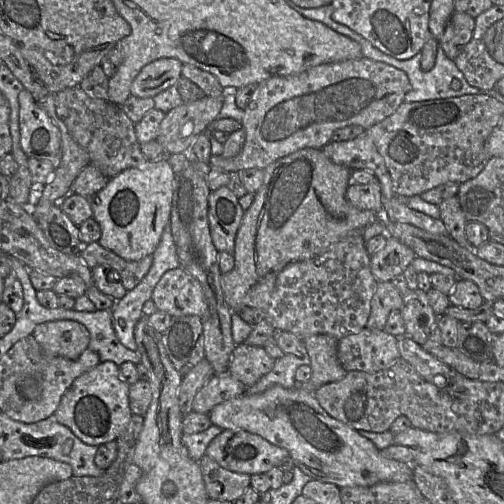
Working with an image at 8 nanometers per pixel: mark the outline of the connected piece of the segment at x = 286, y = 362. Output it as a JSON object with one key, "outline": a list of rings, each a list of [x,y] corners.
{"outline":[[[304,343],[300,344],[295,353],[284,354],[283,357],[275,360],[273,369],[253,386],[247,387],[244,395],[258,394],[275,385],[287,389],[296,387],[295,373],[302,365],[310,365],[310,357]]]}

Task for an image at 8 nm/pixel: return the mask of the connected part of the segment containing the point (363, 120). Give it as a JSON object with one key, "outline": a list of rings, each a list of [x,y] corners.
{"outline":[[[366,57],[325,63],[301,73],[271,77],[258,84],[250,103],[244,109],[241,128],[246,133],[246,139],[241,152],[233,158],[212,155],[209,166],[226,173],[247,169],[264,170],[278,159],[301,149],[322,149],[332,141],[332,135],[338,129],[352,125],[368,129],[393,114],[405,101],[405,95],[410,90],[411,83],[404,71]]]}

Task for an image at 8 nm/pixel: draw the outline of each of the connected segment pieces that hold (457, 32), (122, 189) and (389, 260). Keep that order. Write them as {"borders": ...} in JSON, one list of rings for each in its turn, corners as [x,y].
{"borders":[[[[454,11],[439,39],[439,46],[448,58],[455,60],[470,41],[474,27],[475,20],[472,16],[466,12]]],[[[166,158],[148,161],[146,165],[129,168],[111,178],[99,192],[88,198],[93,216],[101,228],[98,243],[127,261],[139,261],[152,255],[169,223],[174,194],[175,172]]],[[[387,236],[386,245],[371,255],[371,272],[379,282],[390,282],[417,257],[416,253],[396,238]]]]}

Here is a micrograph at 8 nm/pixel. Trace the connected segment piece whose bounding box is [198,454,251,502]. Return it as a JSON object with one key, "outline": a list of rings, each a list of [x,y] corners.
{"outline":[[[207,454],[199,460],[209,499],[236,501],[250,485],[250,475],[229,471]]]}

